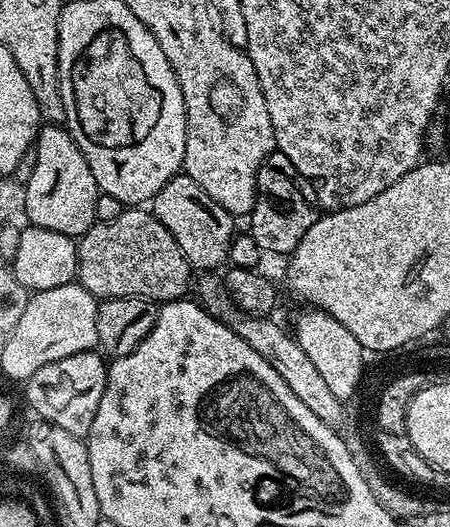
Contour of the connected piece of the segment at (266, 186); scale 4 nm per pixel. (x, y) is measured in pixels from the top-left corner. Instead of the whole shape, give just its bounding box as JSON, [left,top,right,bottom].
[248,152,320,255]

